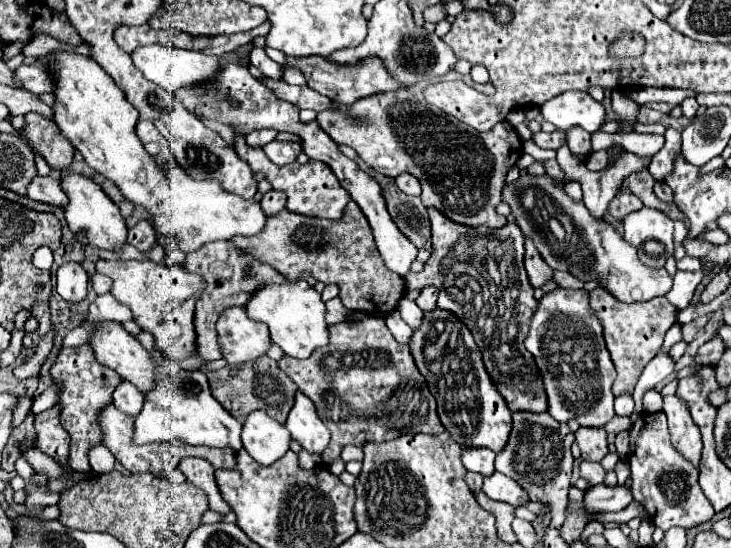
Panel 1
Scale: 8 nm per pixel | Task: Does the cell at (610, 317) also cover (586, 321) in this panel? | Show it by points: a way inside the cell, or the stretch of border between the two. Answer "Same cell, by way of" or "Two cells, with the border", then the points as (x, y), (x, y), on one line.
Two cells, with the border (589, 292), (592, 310), (596, 312), (596, 316), (599, 316), (603, 324), (604, 340), (616, 369), (616, 379), (612, 386), (612, 392), (616, 396)

